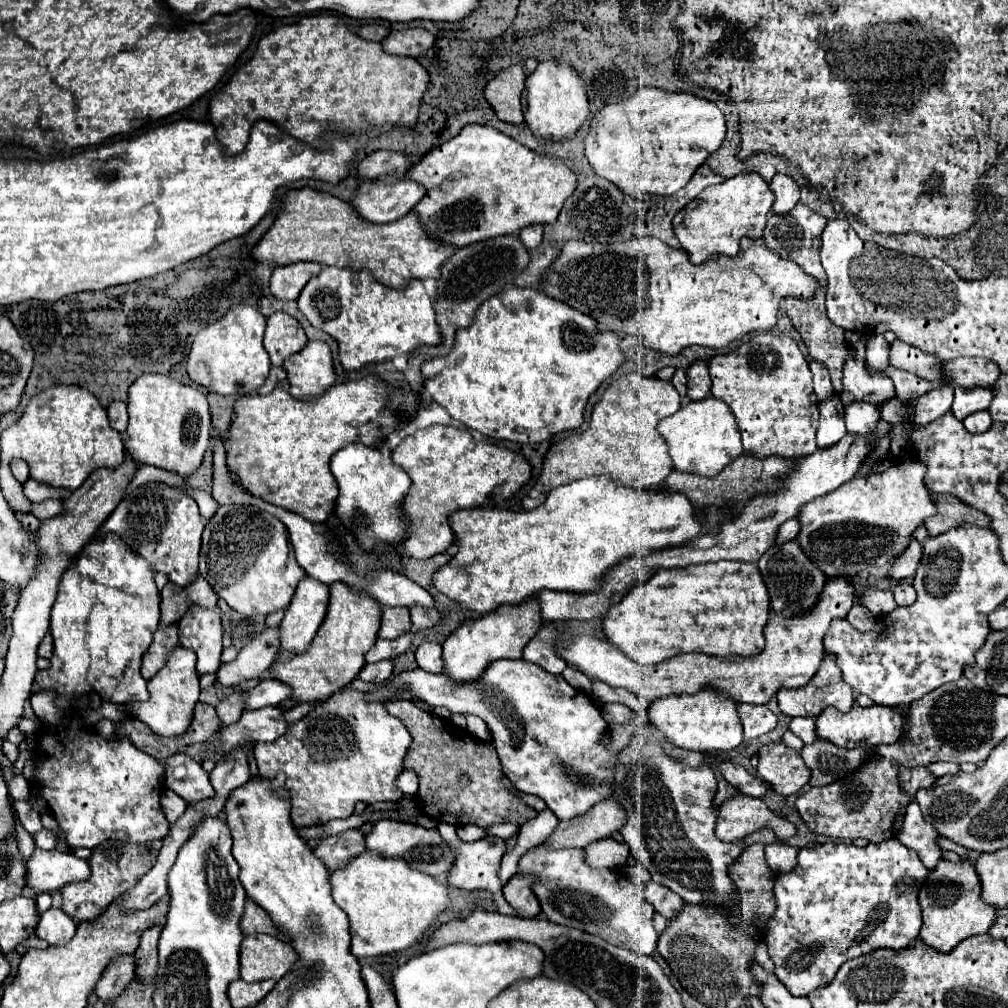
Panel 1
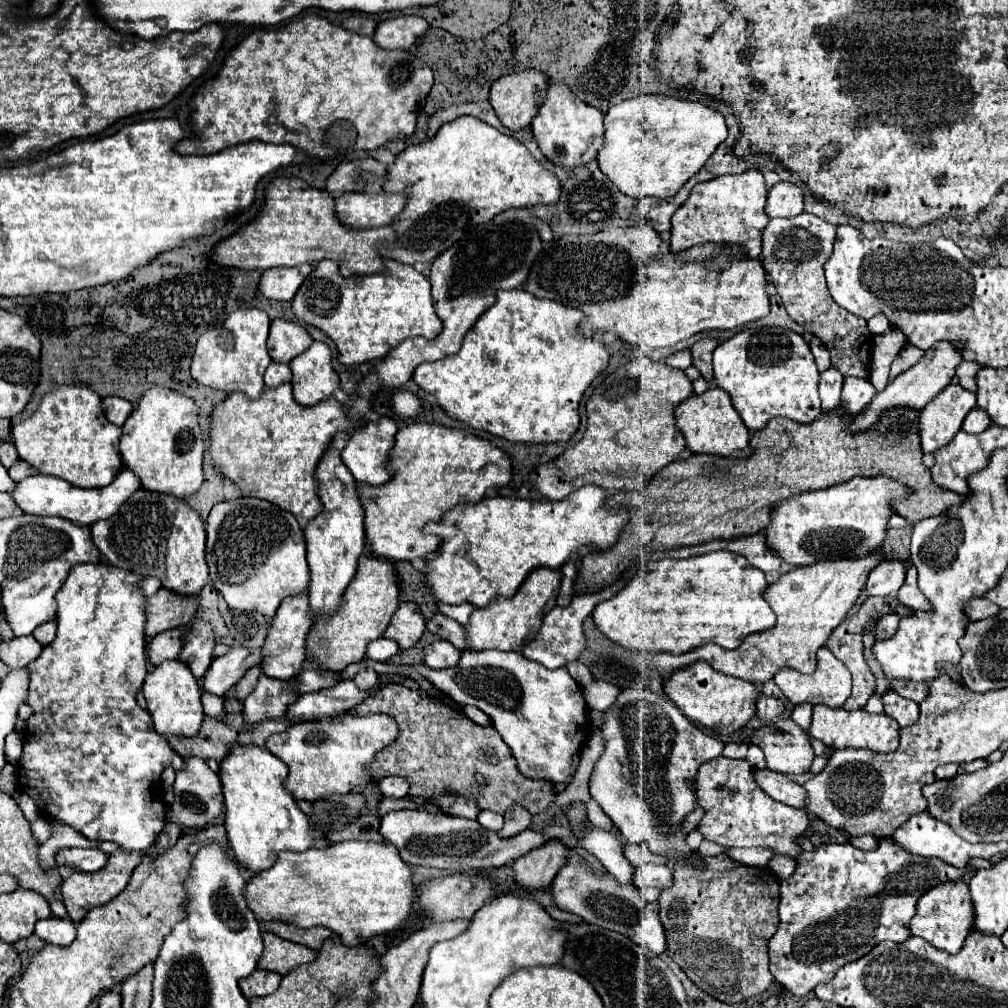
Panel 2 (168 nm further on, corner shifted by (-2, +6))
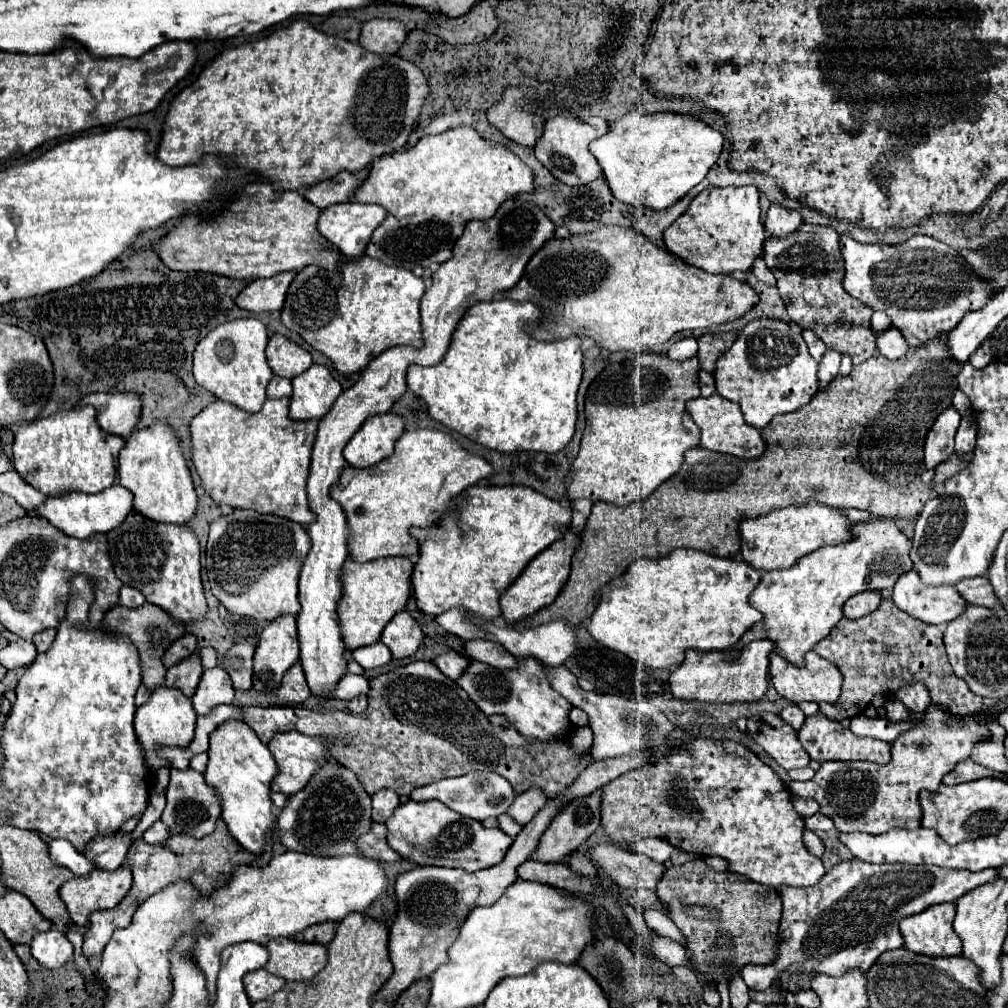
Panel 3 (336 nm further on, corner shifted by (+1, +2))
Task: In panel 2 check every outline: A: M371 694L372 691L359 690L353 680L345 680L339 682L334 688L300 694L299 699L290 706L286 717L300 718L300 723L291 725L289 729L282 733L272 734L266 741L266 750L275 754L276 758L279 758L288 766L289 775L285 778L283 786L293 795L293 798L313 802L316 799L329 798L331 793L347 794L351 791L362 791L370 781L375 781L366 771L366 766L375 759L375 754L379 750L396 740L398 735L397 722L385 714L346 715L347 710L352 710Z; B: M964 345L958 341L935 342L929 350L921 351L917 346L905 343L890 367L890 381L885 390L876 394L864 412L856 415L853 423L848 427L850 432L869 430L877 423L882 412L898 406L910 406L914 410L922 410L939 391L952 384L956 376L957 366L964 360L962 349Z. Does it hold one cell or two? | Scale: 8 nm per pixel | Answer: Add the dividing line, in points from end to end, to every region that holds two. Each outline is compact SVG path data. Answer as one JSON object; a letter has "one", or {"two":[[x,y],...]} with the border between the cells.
{"A":{"two":[[345,714],[323,717],[301,720]]},"B":{"two":[[924,351],[916,362],[890,379]]}}

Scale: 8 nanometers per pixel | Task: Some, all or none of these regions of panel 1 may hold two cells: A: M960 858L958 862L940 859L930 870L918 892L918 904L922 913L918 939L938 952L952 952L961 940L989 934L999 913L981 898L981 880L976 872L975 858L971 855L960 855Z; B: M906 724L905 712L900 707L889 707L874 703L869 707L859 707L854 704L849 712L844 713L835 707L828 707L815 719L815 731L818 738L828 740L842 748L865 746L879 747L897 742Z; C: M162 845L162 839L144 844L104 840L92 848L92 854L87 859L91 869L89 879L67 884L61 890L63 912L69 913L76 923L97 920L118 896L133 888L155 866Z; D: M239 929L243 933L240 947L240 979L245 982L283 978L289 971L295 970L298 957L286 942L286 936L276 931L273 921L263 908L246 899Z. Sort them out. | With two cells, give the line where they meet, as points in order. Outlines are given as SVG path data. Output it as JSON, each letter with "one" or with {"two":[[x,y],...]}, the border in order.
{"A":"one","B":"one","C":"one","D":{"two":[[244,935],[262,932],[275,934],[285,941]]}}

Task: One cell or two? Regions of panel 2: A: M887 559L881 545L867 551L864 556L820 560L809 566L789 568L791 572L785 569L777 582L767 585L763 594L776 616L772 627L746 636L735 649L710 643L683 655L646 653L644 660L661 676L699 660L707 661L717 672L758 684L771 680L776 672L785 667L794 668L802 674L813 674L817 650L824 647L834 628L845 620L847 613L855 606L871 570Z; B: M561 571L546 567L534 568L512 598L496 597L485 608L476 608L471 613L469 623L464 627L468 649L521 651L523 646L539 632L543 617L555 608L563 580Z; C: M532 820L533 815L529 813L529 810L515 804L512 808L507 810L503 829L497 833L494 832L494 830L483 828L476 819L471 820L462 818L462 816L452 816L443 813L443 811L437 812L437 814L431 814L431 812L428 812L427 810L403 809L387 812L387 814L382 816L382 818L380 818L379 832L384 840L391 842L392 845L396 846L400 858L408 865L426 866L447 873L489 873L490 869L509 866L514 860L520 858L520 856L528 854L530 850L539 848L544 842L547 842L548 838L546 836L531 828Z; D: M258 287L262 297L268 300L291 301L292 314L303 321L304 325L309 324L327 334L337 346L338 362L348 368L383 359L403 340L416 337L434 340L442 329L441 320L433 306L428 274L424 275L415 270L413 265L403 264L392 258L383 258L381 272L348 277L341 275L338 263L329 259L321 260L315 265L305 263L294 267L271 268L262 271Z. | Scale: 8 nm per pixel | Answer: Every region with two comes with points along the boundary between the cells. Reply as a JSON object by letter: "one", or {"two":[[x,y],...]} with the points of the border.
{"A":"one","B":"one","C":{"two":[[530,827],[526,827],[510,836],[502,836],[498,833]]},"D":{"two":[[314,265],[296,289],[291,301]]}}

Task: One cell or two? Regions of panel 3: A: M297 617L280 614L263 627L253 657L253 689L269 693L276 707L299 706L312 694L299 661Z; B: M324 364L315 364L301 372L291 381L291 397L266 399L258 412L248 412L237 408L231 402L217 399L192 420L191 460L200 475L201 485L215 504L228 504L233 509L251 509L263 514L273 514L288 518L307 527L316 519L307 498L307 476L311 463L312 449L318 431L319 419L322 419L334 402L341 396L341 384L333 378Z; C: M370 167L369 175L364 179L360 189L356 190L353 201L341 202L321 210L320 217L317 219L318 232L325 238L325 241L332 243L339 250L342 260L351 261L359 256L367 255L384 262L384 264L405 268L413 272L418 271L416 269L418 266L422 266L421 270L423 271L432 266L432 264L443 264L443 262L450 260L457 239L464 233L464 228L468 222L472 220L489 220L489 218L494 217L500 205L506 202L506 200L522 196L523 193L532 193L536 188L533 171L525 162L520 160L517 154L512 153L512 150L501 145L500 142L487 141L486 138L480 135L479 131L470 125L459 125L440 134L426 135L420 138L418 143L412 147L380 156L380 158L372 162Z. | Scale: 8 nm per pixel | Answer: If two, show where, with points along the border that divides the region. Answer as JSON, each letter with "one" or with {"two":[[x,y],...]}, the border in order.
{"A":{"two":[[298,660],[282,676],[280,684],[269,693]]},"B":{"two":[[289,397],[288,413],[291,417],[294,419],[318,419]]},"C":{"two":[[352,201],[378,203],[387,212],[383,220],[373,230],[366,244],[365,254]]}}

